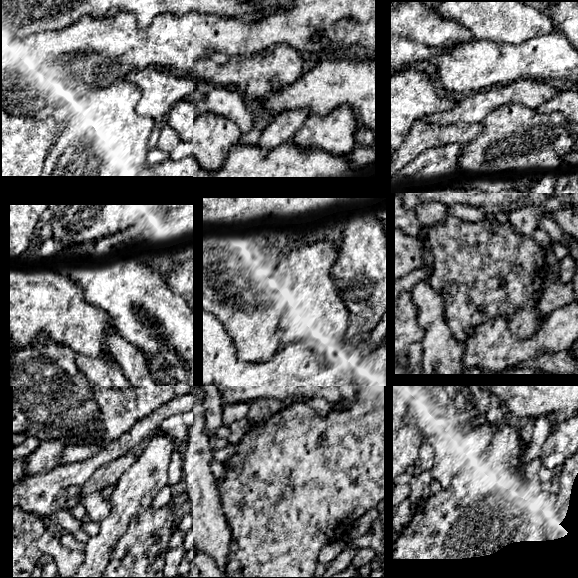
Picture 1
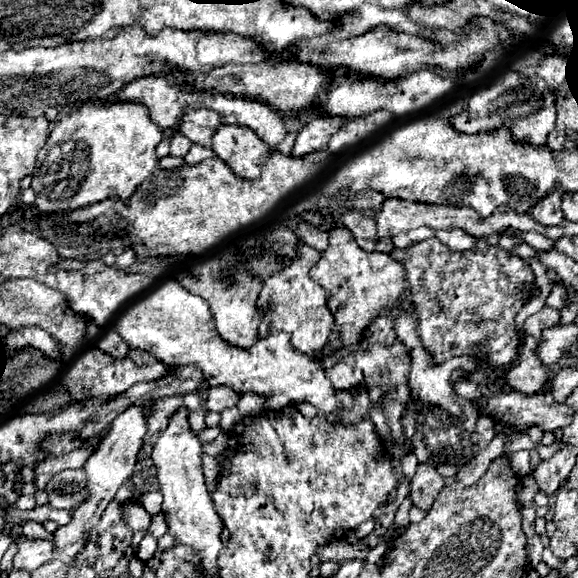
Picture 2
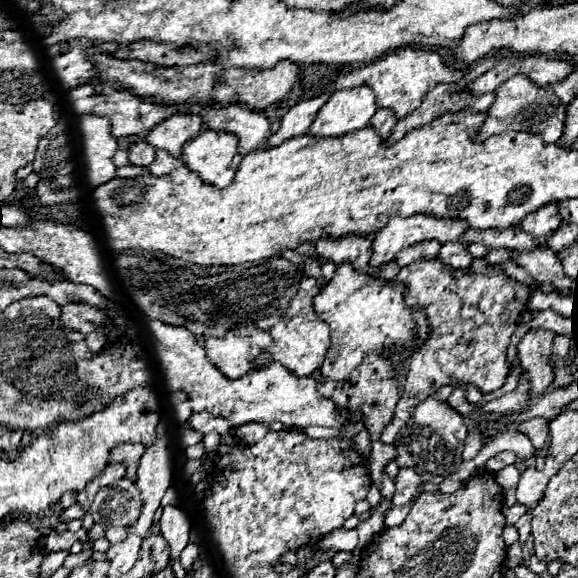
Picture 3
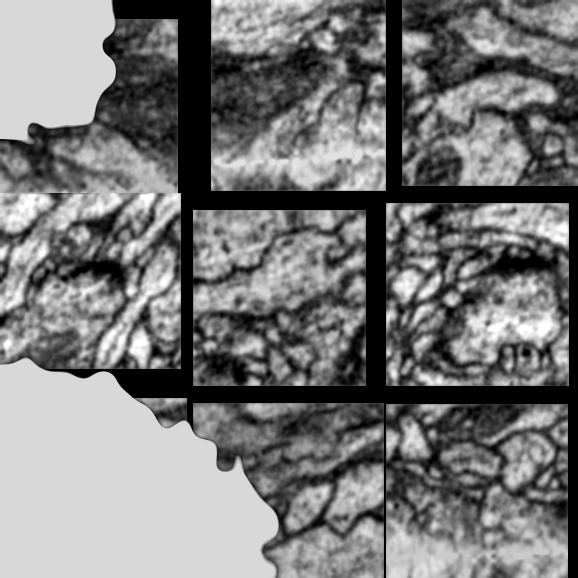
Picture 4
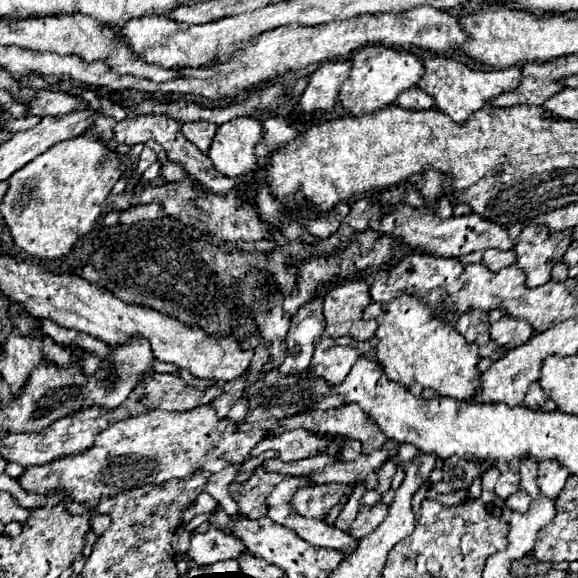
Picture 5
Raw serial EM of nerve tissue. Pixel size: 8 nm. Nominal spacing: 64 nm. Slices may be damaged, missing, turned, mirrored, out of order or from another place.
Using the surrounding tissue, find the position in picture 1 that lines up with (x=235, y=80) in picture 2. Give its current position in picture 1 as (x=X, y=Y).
(x=213, y=68)

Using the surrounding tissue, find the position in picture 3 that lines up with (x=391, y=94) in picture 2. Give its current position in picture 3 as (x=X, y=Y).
(x=370, y=74)

